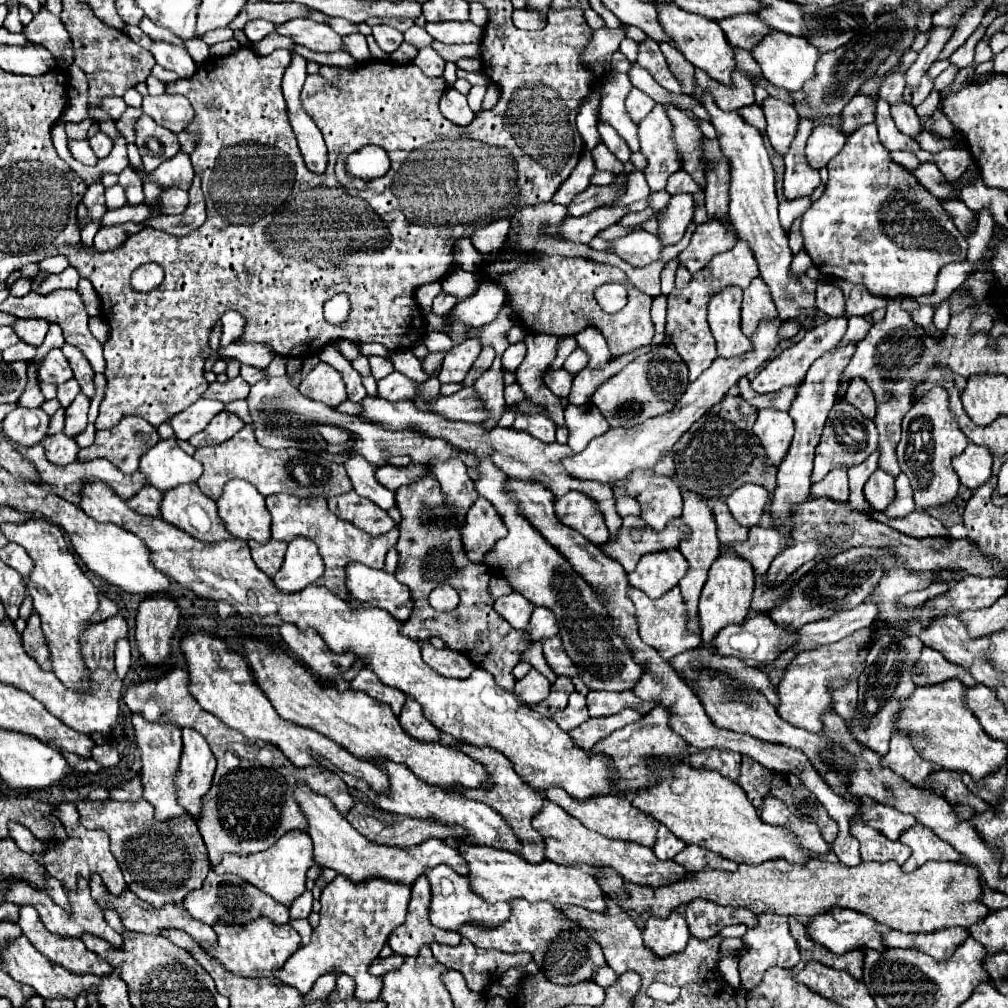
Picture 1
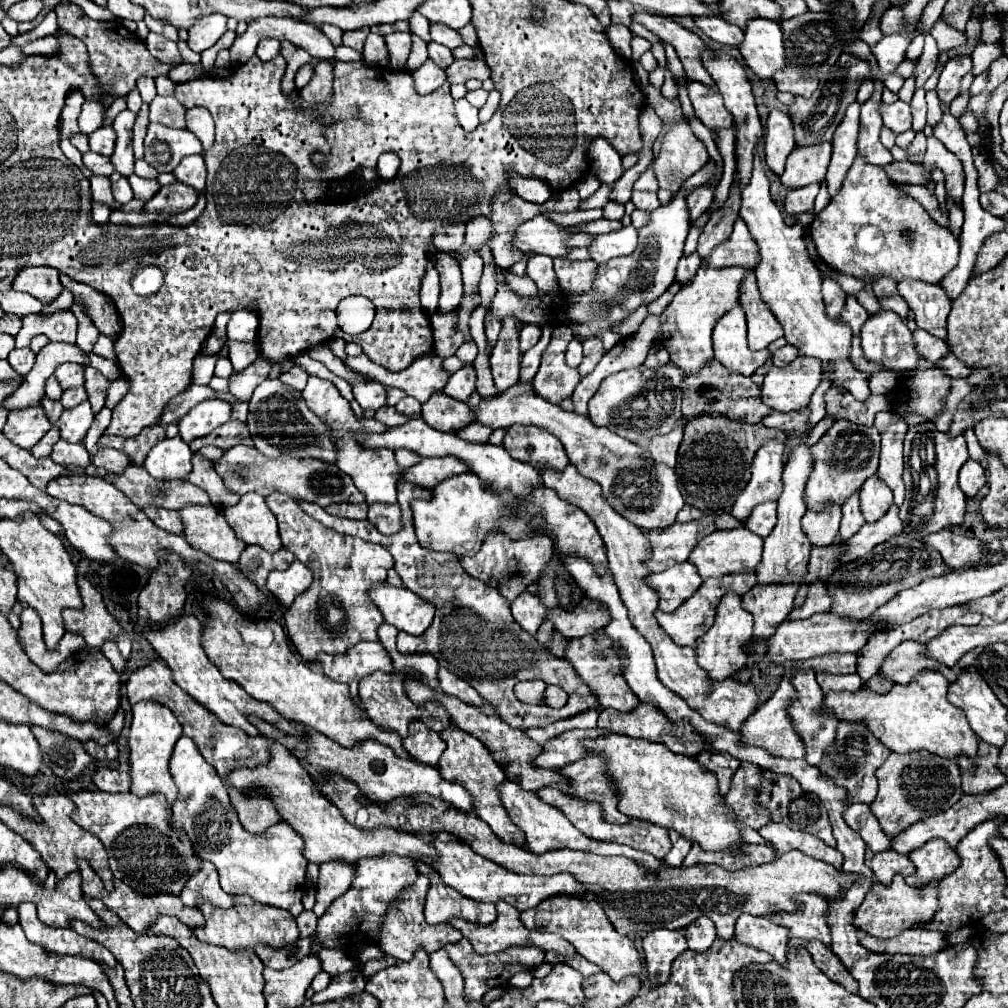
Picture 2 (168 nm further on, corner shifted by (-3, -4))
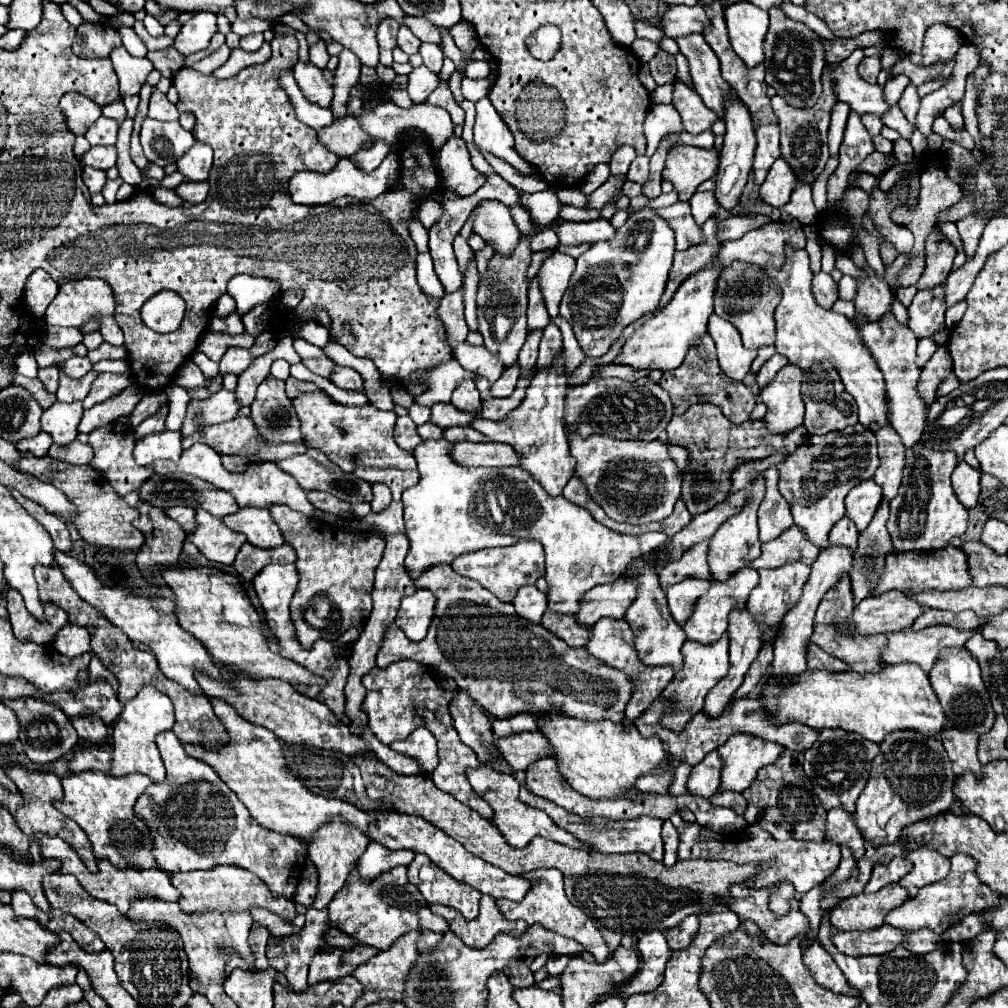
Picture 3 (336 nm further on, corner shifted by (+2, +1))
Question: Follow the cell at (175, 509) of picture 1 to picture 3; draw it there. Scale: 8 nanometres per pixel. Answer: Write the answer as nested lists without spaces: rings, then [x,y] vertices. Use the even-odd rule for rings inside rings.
[[[196,509],[196,523],[198,527],[192,535],[188,535],[188,541],[194,543],[206,559],[222,565],[232,565],[246,537],[234,533],[218,517],[206,513],[204,509]]]

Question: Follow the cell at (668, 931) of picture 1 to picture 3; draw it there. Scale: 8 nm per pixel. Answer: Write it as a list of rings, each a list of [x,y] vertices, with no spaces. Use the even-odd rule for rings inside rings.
[[[662,931],[644,933],[638,941],[638,953],[642,957],[642,969],[618,989],[620,997],[654,991],[664,979],[666,961],[672,957],[672,949]]]

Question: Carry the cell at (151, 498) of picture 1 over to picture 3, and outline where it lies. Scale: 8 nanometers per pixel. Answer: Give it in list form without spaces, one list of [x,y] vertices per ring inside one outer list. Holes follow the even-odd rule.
[[[168,507],[164,513],[170,519],[178,521],[186,533],[192,533],[196,529],[194,527],[194,509],[190,509],[190,507]]]

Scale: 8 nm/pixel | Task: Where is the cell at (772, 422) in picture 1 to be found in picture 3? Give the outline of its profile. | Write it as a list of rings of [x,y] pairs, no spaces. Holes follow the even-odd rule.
[[[760,475],[758,479],[754,479],[750,483],[750,491],[748,491],[748,499],[746,505],[742,507],[740,513],[732,515],[712,537],[712,545],[710,545],[710,571],[712,571],[712,579],[716,581],[726,581],[726,577],[730,577],[730,573],[736,573],[742,567],[748,567],[754,559],[760,557],[760,539],[758,539],[758,523],[756,523],[756,511],[758,505],[762,501],[766,493],[766,481],[764,475]]]

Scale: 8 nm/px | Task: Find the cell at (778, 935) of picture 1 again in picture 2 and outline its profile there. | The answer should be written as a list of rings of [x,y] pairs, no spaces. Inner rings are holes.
[[[741,914],[735,926],[735,938],[743,944],[769,952],[779,964],[787,962],[785,954],[789,932],[783,926],[777,926],[769,916]]]

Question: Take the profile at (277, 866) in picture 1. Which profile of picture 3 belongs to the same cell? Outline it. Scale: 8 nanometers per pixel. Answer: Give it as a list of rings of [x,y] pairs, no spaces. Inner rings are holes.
[[[172,731],[160,733],[156,745],[166,767],[166,781],[146,789],[136,805],[136,813],[144,817],[154,833],[154,857],[162,871],[180,873],[234,865],[258,875],[276,897],[292,899],[306,857],[306,845],[258,825],[246,813],[242,801],[226,789],[218,773],[208,763],[190,757]]]

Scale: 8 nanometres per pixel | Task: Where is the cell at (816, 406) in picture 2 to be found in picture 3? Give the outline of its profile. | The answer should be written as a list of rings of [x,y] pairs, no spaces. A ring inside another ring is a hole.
[[[772,465],[766,469],[766,497],[758,509],[760,541],[772,541],[778,537],[778,533],[782,533],[782,529],[788,529],[792,523],[790,505],[786,505],[786,499],[778,491],[778,469]]]

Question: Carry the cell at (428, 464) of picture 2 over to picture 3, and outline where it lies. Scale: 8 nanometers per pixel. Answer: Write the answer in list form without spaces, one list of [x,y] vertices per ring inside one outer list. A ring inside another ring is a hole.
[[[454,443],[450,457],[462,467],[510,467],[518,465],[518,455],[506,443]]]

